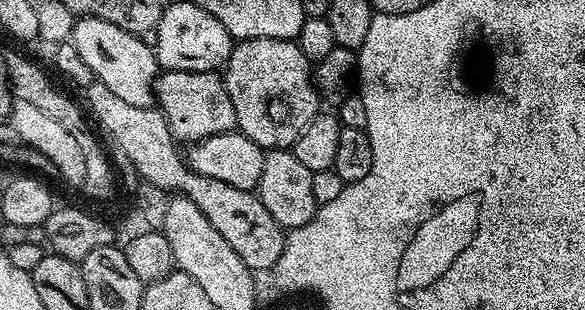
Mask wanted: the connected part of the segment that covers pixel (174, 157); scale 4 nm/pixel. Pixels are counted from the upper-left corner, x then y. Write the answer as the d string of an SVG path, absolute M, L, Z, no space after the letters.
M97 81L87 84L85 94L85 107L90 118L95 118L107 130L108 137L119 146L120 153L135 166L140 180L193 201L193 205L197 205L197 209L201 209L201 213L209 217L209 225L213 225L213 229L217 229L217 233L221 233L221 237L225 237L225 241L233 245L237 257L241 257L241 261L245 261L245 265L250 267L252 272L270 272L275 267L283 252L285 229L277 225L277 221L273 221L269 209L261 205L255 191L233 189L233 185L225 185L225 181L198 175L194 169L188 167L180 152L179 155L175 152L177 143L171 137L167 122L163 120L162 110L154 106L128 105L107 86Z

